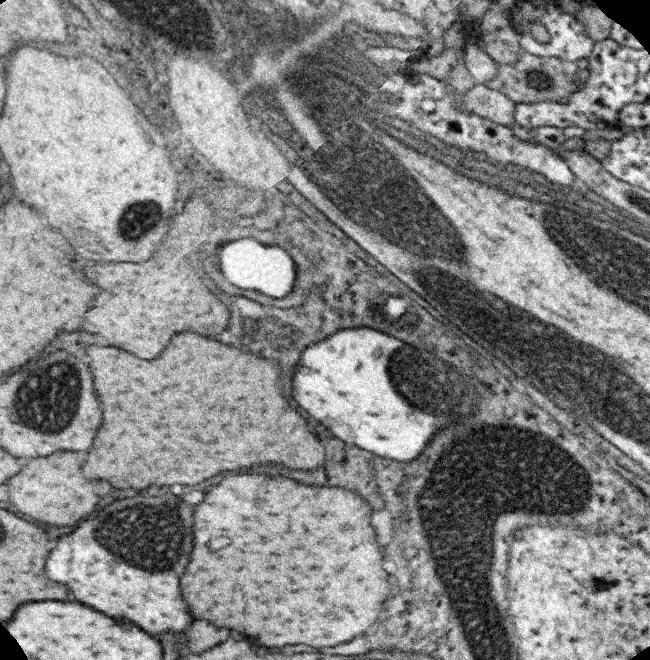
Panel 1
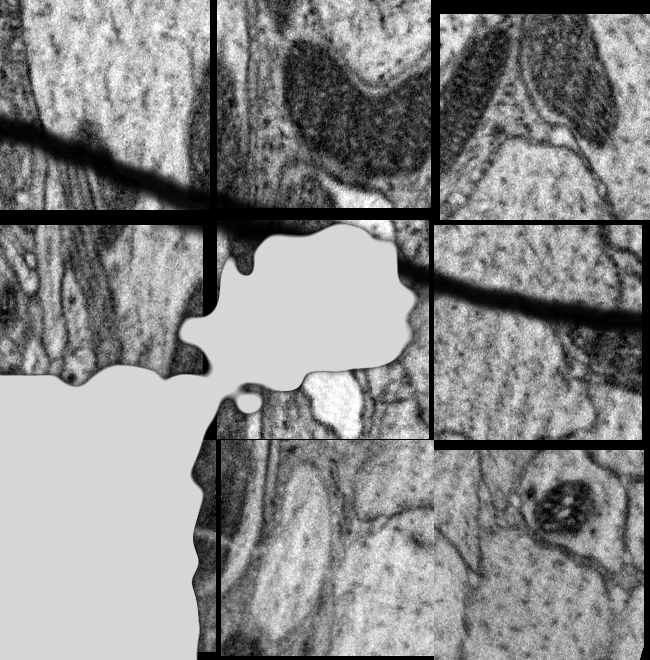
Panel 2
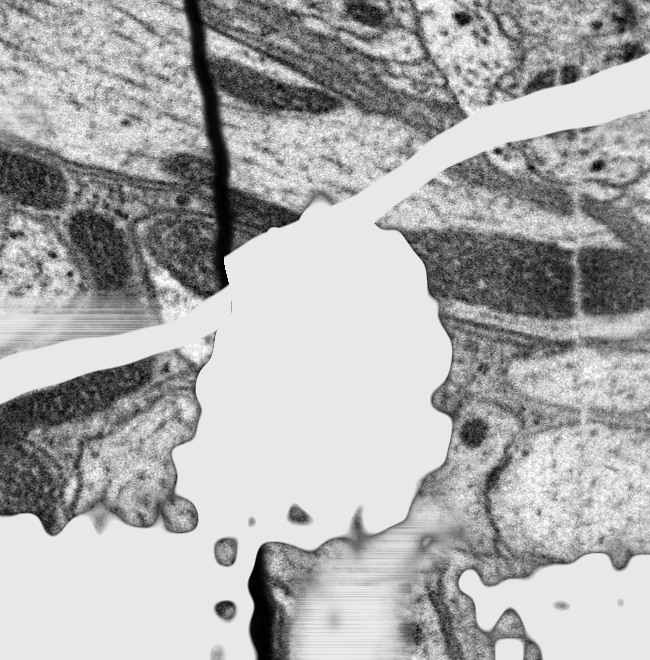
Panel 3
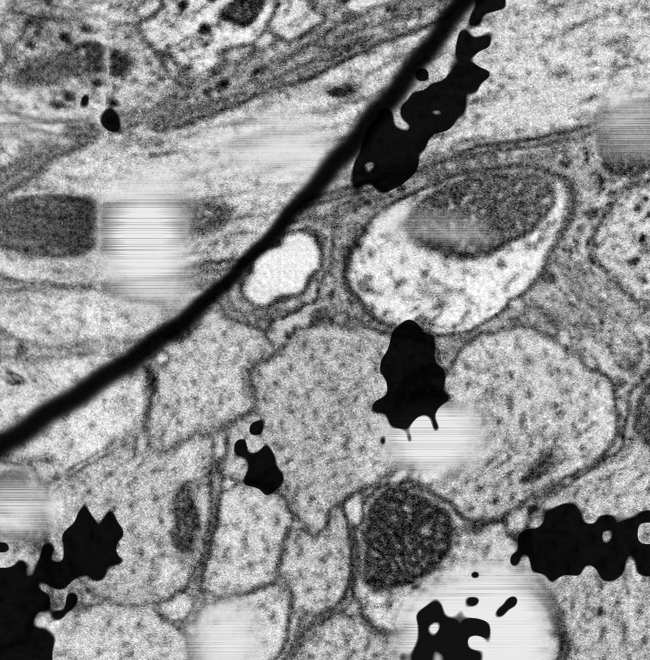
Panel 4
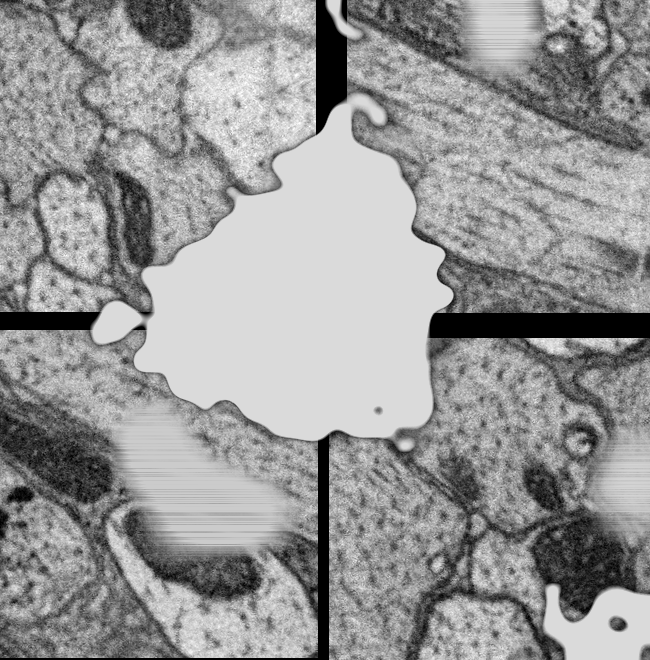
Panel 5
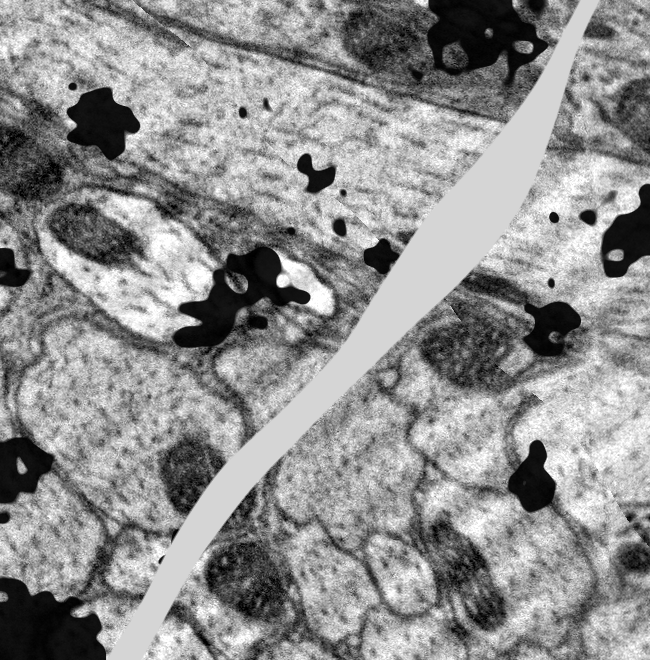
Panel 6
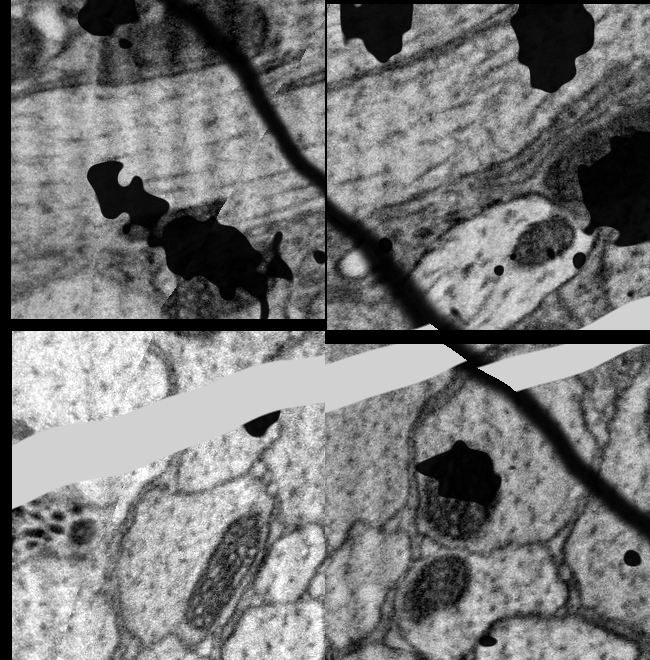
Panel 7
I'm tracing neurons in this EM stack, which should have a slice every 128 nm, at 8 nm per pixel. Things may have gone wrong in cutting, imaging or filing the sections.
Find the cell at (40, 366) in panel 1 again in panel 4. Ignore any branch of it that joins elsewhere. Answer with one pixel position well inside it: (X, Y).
(247, 551)

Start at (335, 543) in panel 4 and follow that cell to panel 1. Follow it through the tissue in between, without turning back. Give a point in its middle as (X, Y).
(53, 490)

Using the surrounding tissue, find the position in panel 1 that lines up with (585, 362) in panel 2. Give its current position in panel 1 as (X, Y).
(145, 493)

